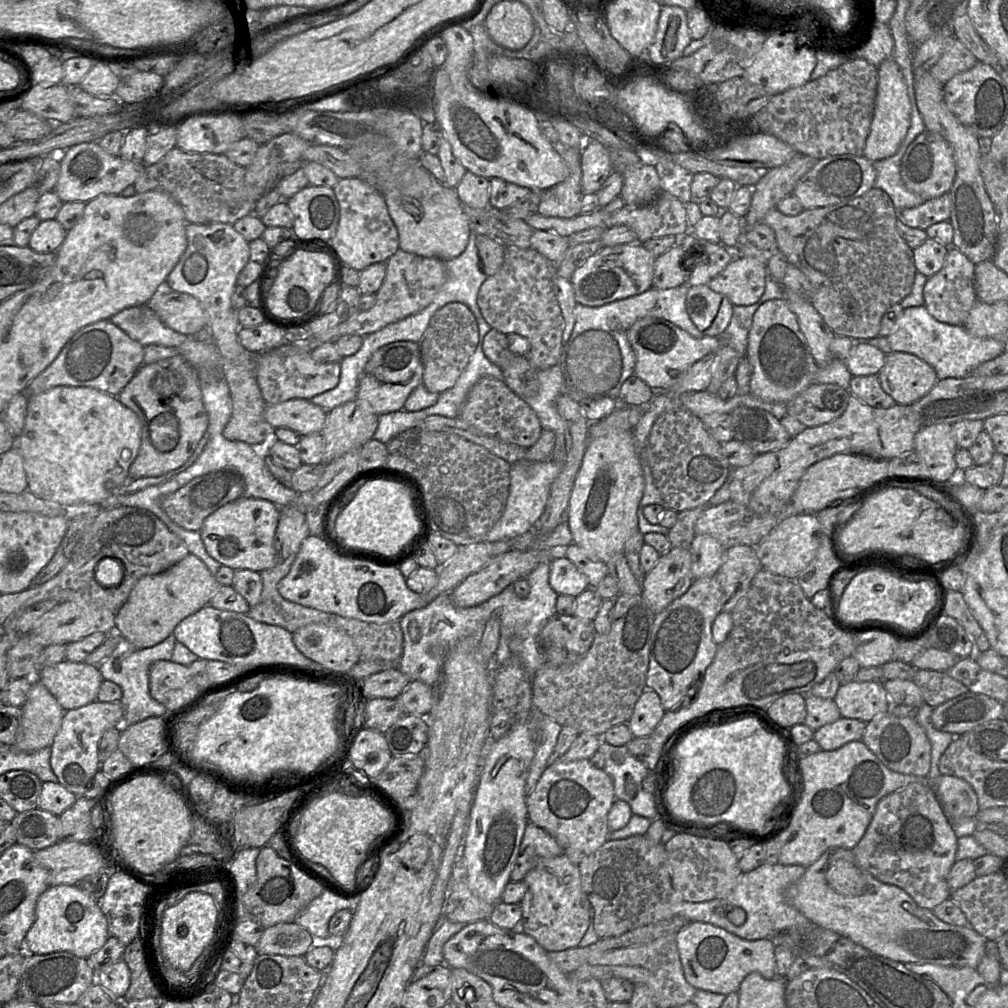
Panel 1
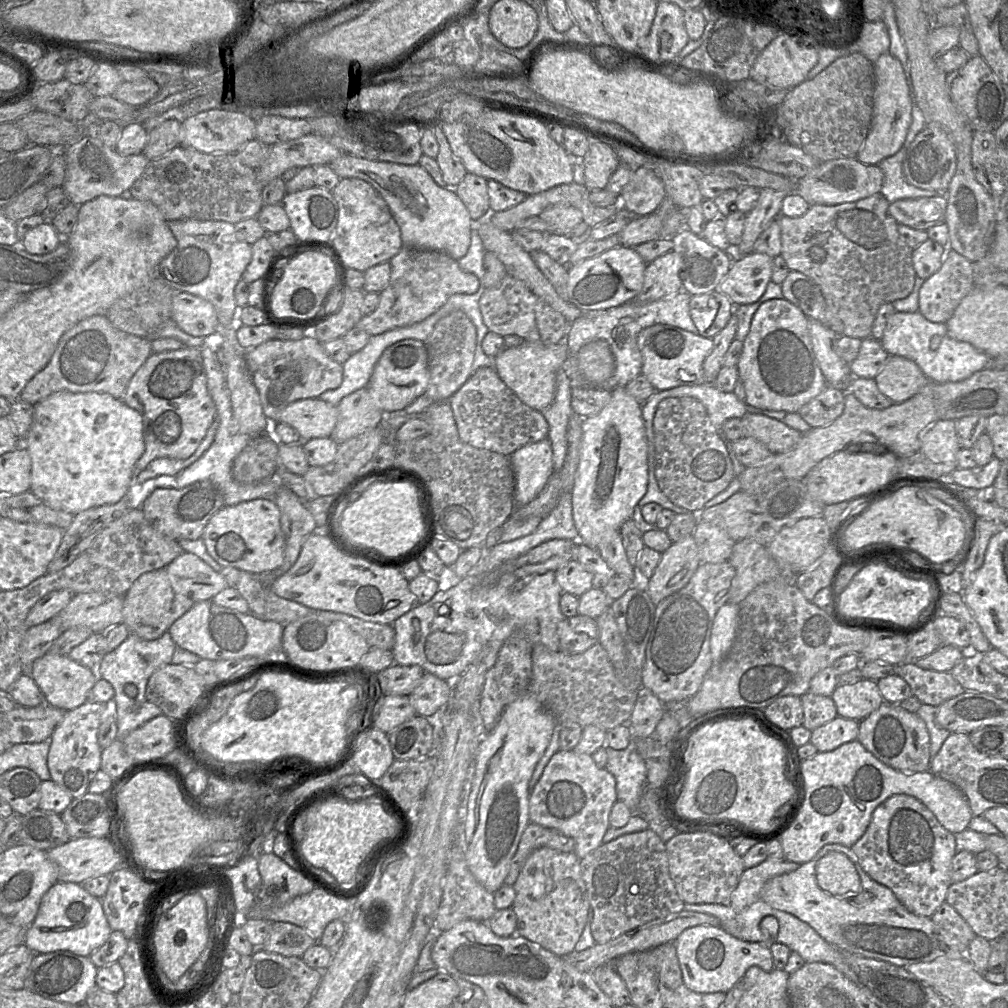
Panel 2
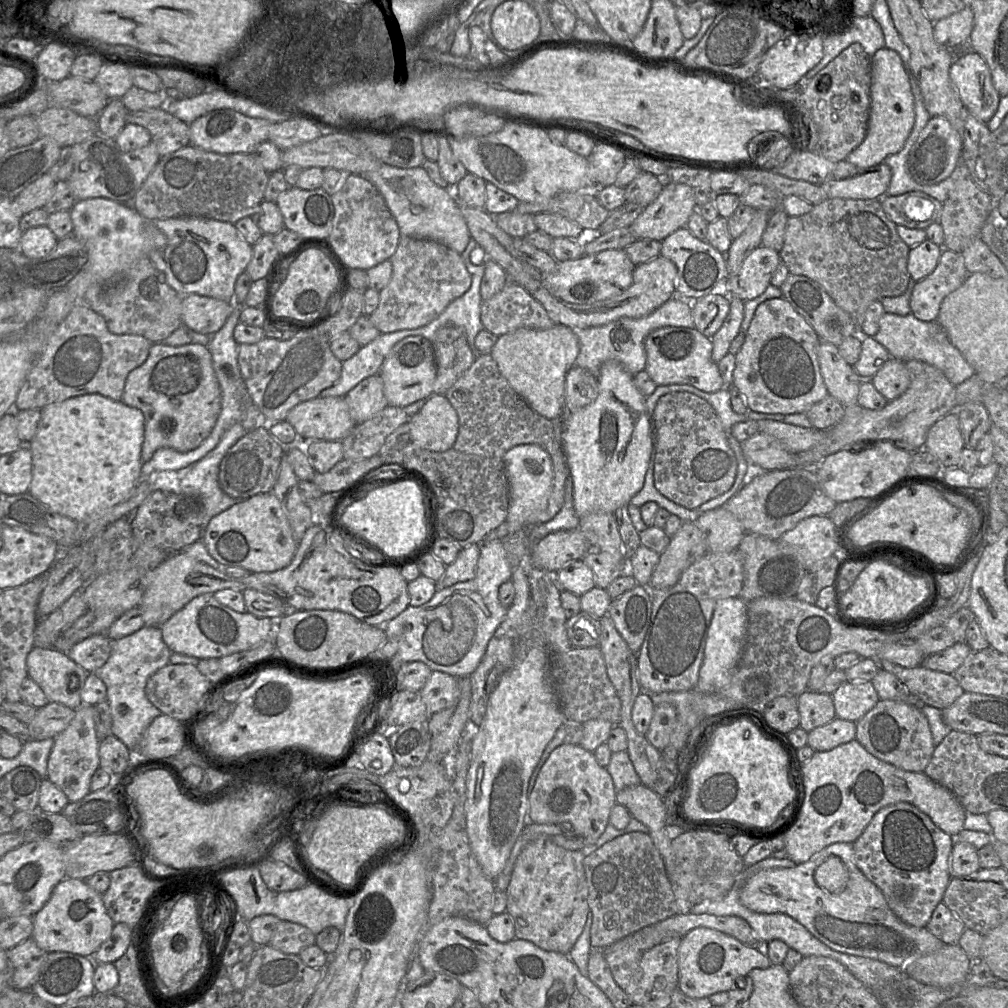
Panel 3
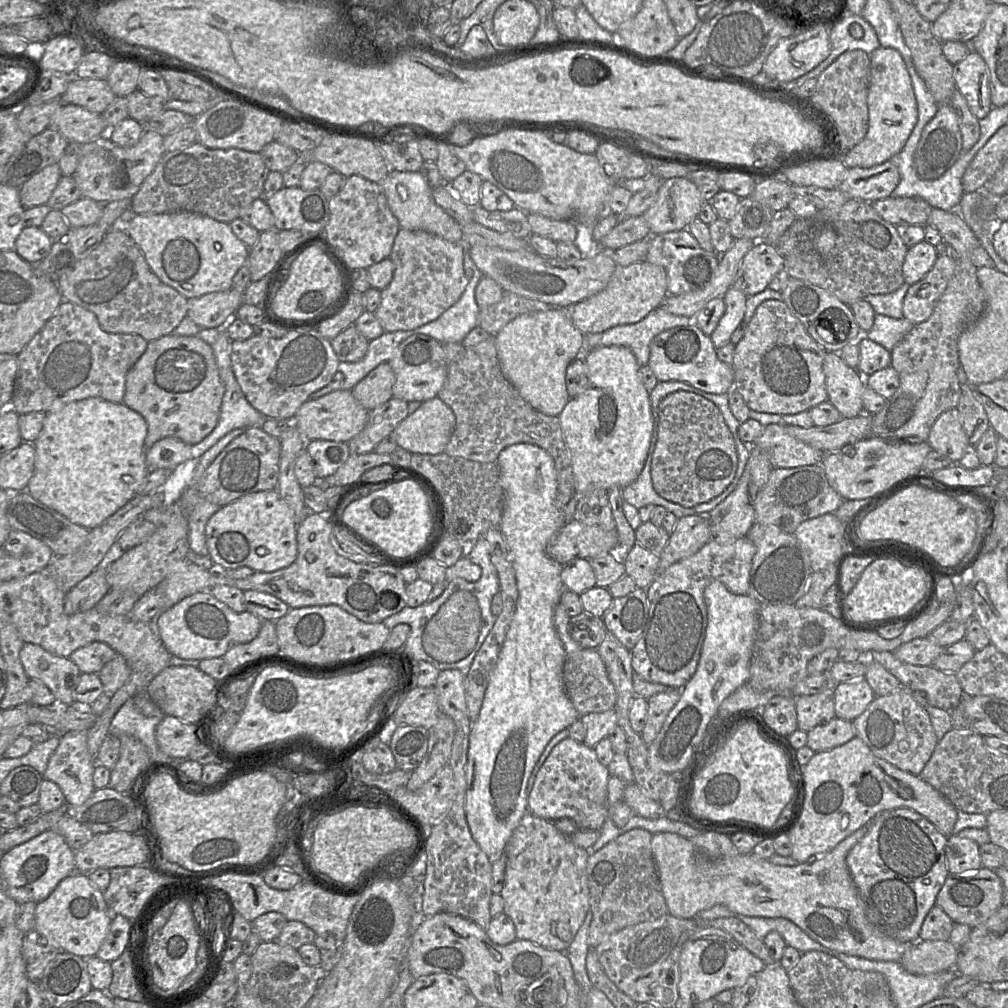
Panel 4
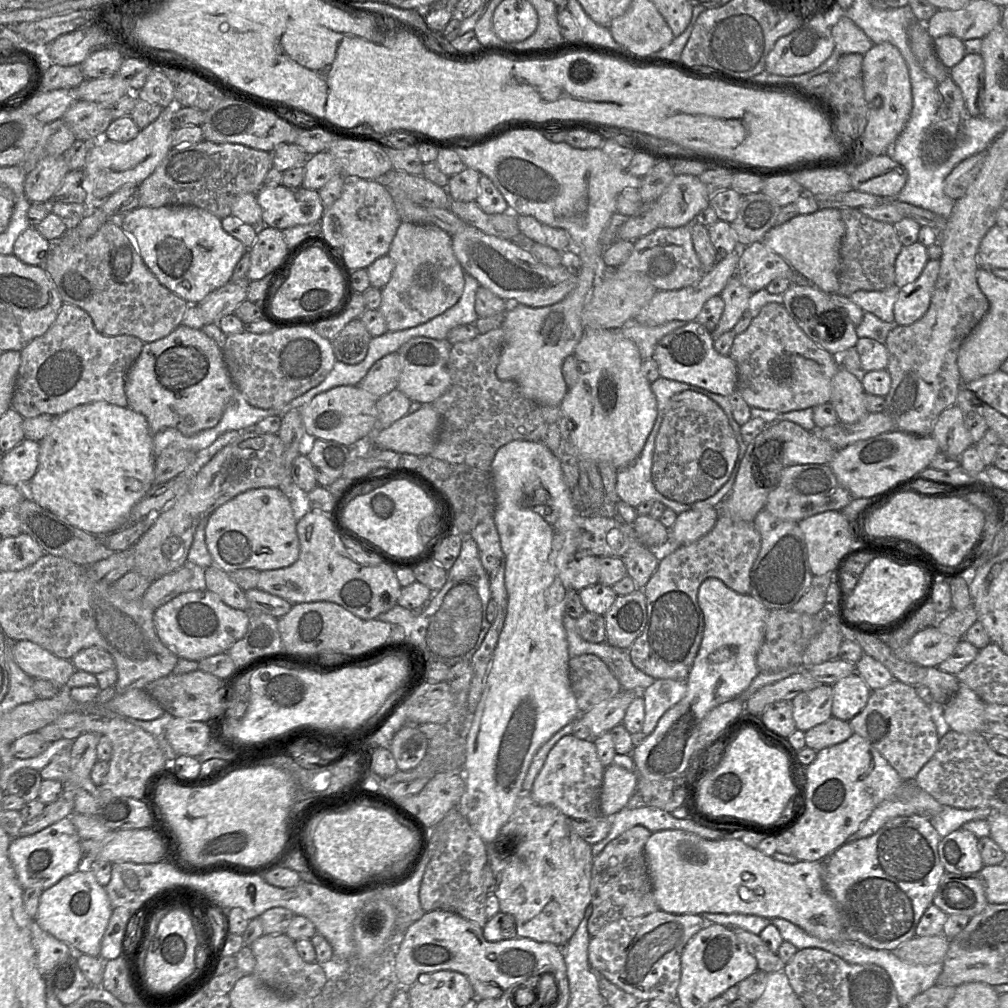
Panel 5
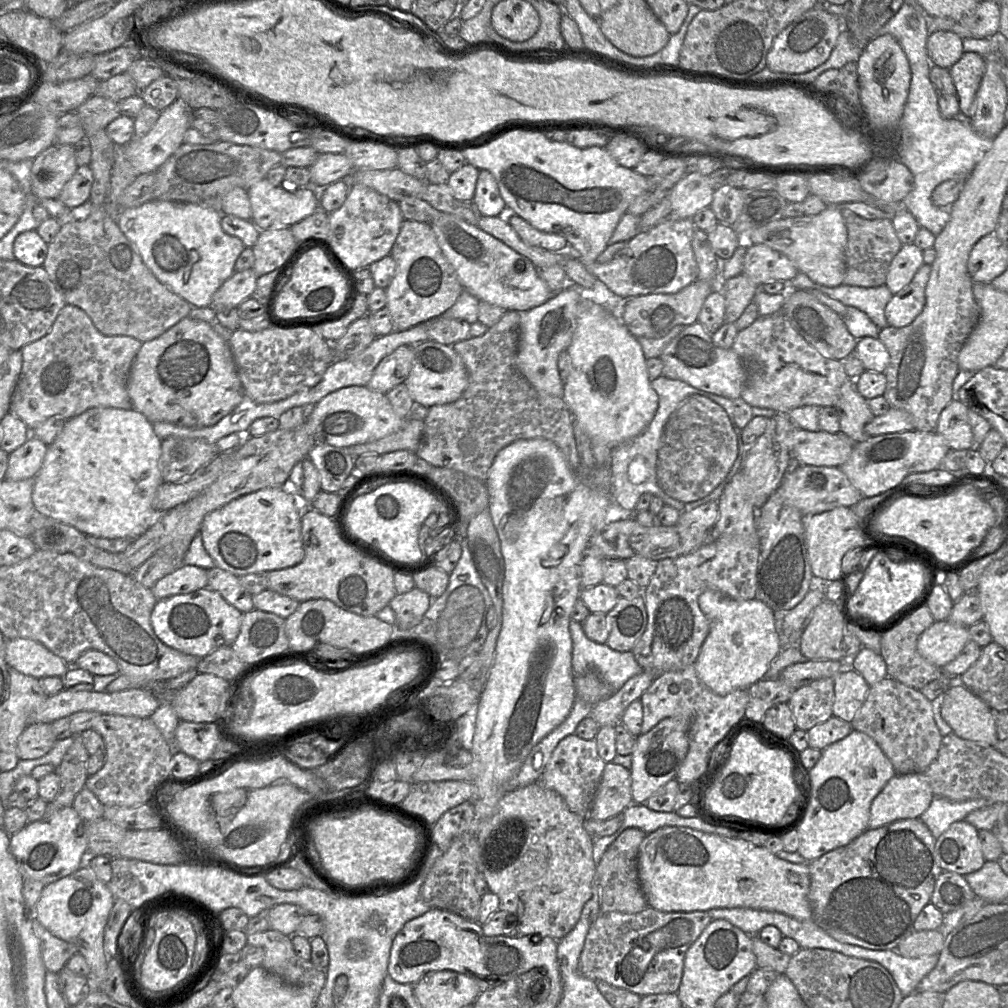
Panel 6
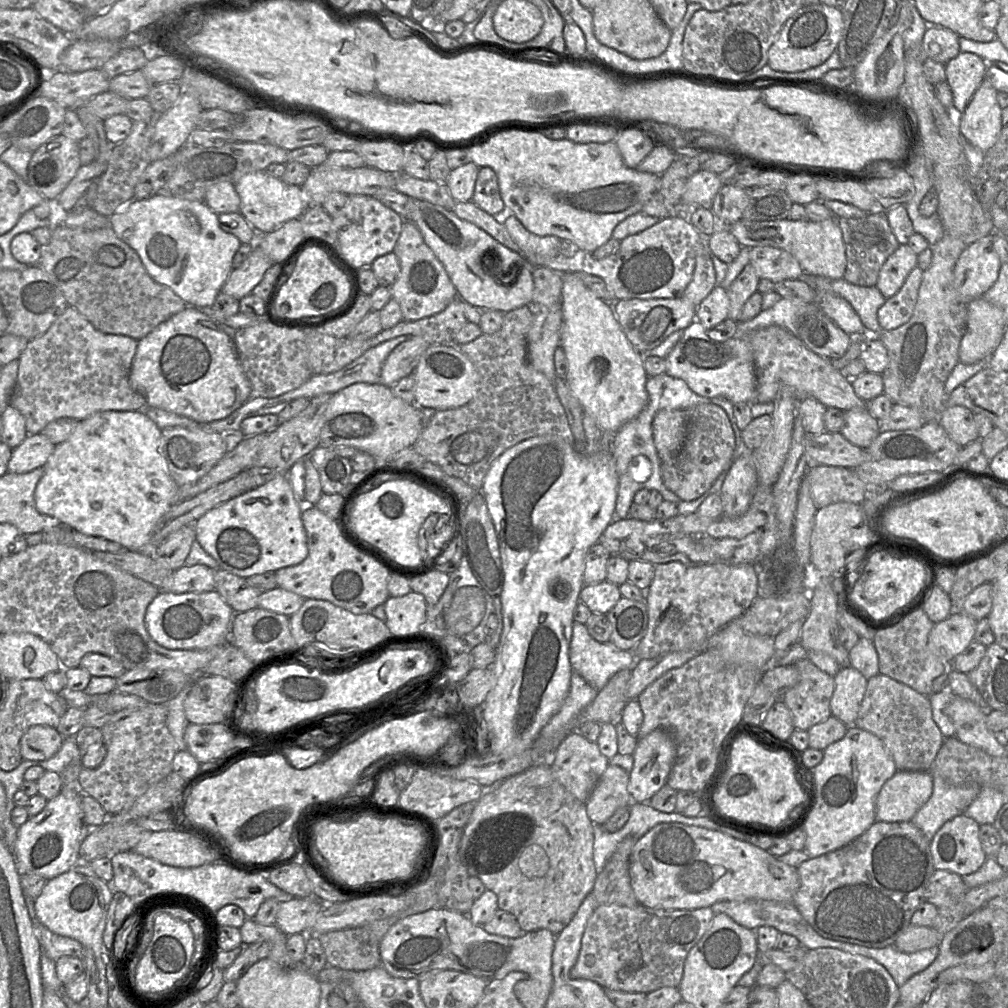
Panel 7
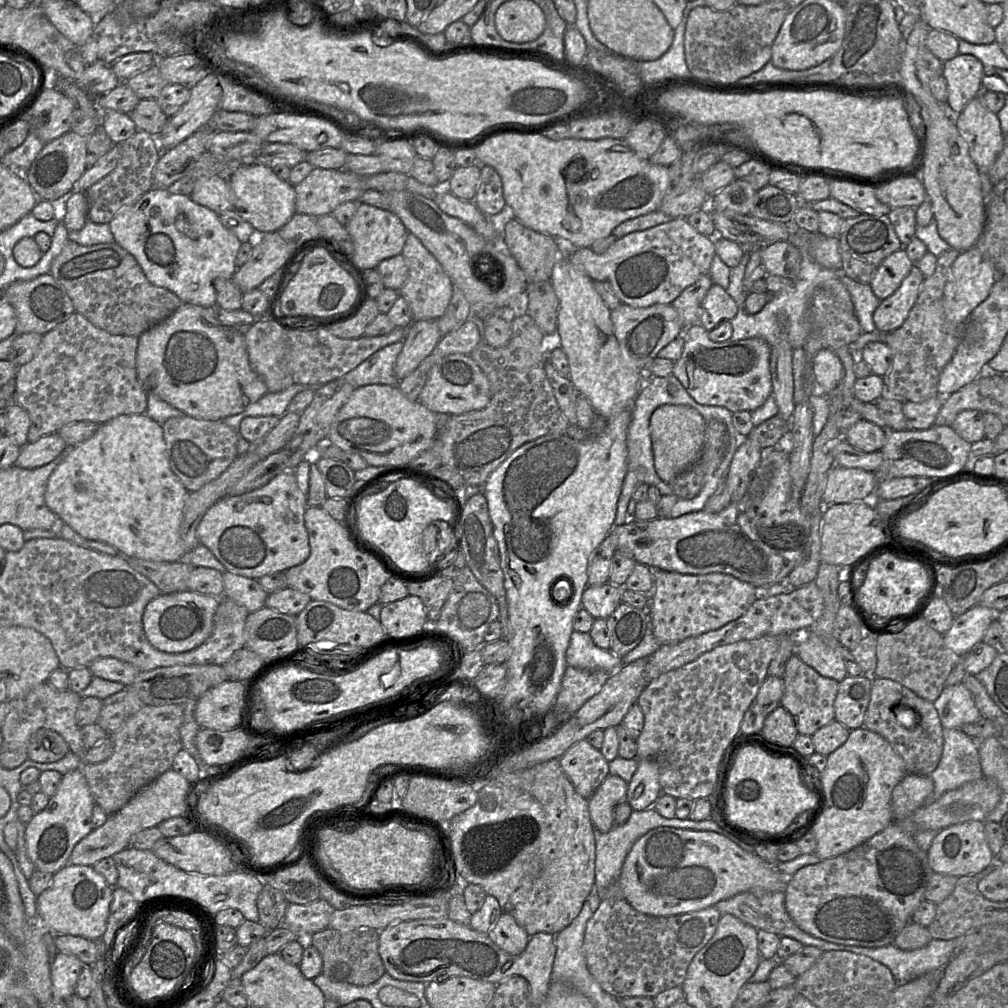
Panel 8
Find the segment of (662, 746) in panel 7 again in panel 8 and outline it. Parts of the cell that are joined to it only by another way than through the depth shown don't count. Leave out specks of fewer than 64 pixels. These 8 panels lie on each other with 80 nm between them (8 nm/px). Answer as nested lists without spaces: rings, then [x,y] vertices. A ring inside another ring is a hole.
[[[638,759],[638,766],[628,782],[626,800],[632,810],[653,808],[653,803],[662,794],[659,784],[659,769],[652,759]]]

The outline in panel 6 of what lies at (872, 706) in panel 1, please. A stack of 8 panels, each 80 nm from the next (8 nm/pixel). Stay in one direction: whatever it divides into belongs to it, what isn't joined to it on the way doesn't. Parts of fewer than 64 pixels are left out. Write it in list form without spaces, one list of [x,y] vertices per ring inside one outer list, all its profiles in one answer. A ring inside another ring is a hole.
[[[853,670],[837,674],[833,677],[833,681],[833,716],[850,723],[865,701],[870,686]]]

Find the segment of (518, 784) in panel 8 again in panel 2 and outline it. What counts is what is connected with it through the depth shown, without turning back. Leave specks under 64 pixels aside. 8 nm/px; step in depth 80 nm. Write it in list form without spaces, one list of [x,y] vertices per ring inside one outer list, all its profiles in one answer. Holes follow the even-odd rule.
[[[539,848],[529,855],[513,885],[516,896],[511,908],[517,916],[517,935],[560,957],[574,951],[590,910],[580,861],[574,852]]]

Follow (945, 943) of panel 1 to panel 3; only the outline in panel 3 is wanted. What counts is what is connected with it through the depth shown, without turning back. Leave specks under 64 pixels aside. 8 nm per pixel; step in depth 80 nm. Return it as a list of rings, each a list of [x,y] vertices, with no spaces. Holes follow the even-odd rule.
[[[853,843],[831,844],[793,868],[762,870],[747,880],[739,899],[754,912],[782,913],[792,917],[834,951],[878,960],[897,968],[904,968],[908,962],[945,945],[925,927],[908,925],[892,912],[883,893],[855,865]],[[830,856],[839,857],[849,873],[846,888],[838,894],[823,889],[814,879],[816,869]]]

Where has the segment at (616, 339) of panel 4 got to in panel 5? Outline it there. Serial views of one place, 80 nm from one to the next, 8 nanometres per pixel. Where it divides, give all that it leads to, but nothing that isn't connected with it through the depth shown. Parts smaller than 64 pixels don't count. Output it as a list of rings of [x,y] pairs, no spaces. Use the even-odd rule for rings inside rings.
[[[628,320],[620,329],[615,329],[615,330],[620,330],[620,332],[626,338],[633,341],[639,349],[642,360],[646,360],[646,359],[652,358],[657,343],[664,336],[666,336],[667,334],[673,332],[674,330],[678,328],[685,326],[687,323],[689,322],[681,321],[681,320],[674,320],[674,321],[670,321],[668,323],[658,325],[658,326],[646,326],[646,325],[637,324],[635,320]]]

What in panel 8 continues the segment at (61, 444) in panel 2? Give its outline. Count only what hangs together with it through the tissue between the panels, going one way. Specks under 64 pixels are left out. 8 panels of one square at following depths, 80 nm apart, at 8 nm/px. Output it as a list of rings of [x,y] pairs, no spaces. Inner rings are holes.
[[[144,414],[121,415],[99,426],[96,433],[88,440],[74,447],[70,447],[61,456],[61,461],[48,479],[45,490],[45,503],[47,507],[59,518],[60,523],[69,525],[75,532],[87,540],[105,542],[118,550],[119,555],[124,557],[139,558],[156,562],[176,562],[185,560],[187,552],[180,537],[180,524],[183,507],[186,502],[188,491],[179,478],[172,472],[167,449],[163,437],[162,424]]]

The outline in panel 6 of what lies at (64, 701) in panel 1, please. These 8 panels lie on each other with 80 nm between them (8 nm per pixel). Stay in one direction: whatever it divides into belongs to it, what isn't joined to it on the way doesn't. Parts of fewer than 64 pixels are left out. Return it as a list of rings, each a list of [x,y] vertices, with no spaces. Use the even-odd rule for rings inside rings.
[[[24,638],[7,640],[5,660],[9,668],[40,679],[48,676],[62,677],[69,665],[41,643]]]

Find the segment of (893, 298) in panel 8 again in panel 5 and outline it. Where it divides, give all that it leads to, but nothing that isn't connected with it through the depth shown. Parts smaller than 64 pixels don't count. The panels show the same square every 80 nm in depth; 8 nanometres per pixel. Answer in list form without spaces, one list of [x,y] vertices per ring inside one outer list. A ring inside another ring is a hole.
[[[928,260],[920,276],[913,283],[901,288],[894,304],[894,321],[908,326],[927,312],[940,269],[939,260]]]

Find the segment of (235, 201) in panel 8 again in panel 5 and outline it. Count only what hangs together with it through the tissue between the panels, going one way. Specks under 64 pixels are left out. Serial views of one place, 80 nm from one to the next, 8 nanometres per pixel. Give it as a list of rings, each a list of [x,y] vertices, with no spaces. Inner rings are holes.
[[[263,186],[256,193],[262,209],[262,223],[281,231],[297,226],[319,222],[325,206],[319,191],[303,186]]]

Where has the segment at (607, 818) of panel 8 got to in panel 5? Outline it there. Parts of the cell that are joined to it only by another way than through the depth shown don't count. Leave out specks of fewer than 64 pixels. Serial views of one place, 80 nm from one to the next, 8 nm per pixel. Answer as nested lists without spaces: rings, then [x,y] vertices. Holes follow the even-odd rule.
[[[611,764],[604,769],[599,795],[599,811],[602,817],[611,817],[623,809],[637,791],[637,773]]]

